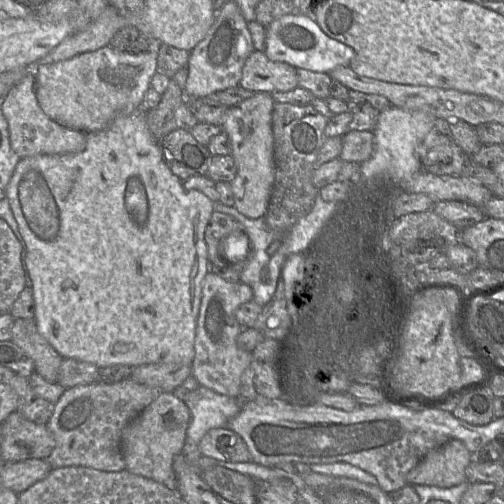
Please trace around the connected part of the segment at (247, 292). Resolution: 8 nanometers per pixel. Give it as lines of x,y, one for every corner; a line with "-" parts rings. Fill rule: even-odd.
211,270
202,281
202,299
197,318
195,335
195,357
191,375
199,385
216,393
237,398
240,395
241,375
254,360
252,352
238,347
237,337
243,326
235,318
236,309
252,301
253,290
242,282
228,282

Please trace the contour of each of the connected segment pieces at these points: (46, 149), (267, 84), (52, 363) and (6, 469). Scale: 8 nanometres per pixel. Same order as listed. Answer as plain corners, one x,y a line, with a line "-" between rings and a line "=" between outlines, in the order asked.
28,73
8,92
2,105
8,122
10,143
19,158
39,154
73,154
85,148
87,133
64,127
50,119
41,109
35,93
34,73
=
254,50
247,58
239,86
255,93
287,92
298,84
296,68
271,61
264,52
=
14,319
12,338
32,359
35,373
50,383
56,383
63,357
39,333
34,319
=
27,459
4,463
1,473
4,487
17,494
46,478
53,467
45,459

